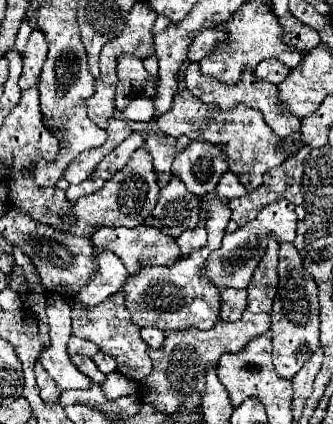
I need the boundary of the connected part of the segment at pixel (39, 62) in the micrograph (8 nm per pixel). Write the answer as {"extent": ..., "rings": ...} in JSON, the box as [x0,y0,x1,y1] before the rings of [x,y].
{"extent":[19,29,47,89],"rings":[[[33,29],[29,43],[25,47],[25,53],[23,53],[23,75],[19,79],[21,89],[35,87],[39,83],[39,71],[43,67],[45,55],[47,55],[45,35],[39,29]]]}

